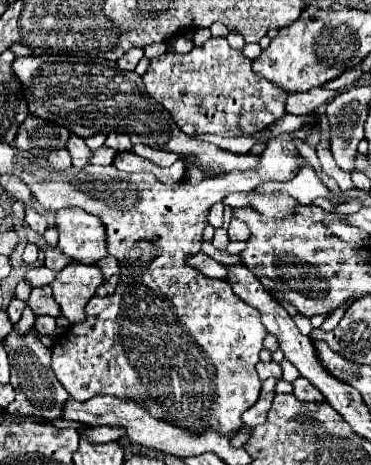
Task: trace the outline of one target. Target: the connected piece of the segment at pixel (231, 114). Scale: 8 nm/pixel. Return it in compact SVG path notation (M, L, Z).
M210 38L204 46L192 48L192 52L188 54L166 52L160 58L150 60L150 68L142 80L146 84L148 94L170 112L176 126L190 138L198 138L204 134L224 136L224 138L252 136L252 134L258 134L270 122L284 116L286 92L280 92L280 88L276 88L274 84L268 84L268 80L260 80L252 72L250 64L252 62L242 54L242 50L230 48L226 38Z

